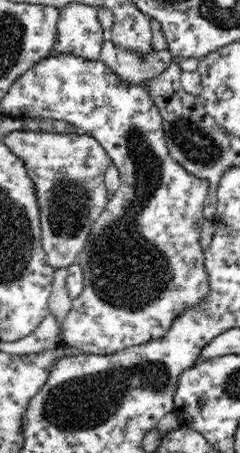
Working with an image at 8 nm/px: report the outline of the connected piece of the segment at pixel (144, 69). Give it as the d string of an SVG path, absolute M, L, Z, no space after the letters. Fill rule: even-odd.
M104 38L100 59L112 69L114 74L117 74L119 82L124 86L142 83L150 77L155 77L173 63L172 53L168 51L168 48L144 54L140 58L131 50L116 46L110 38Z

